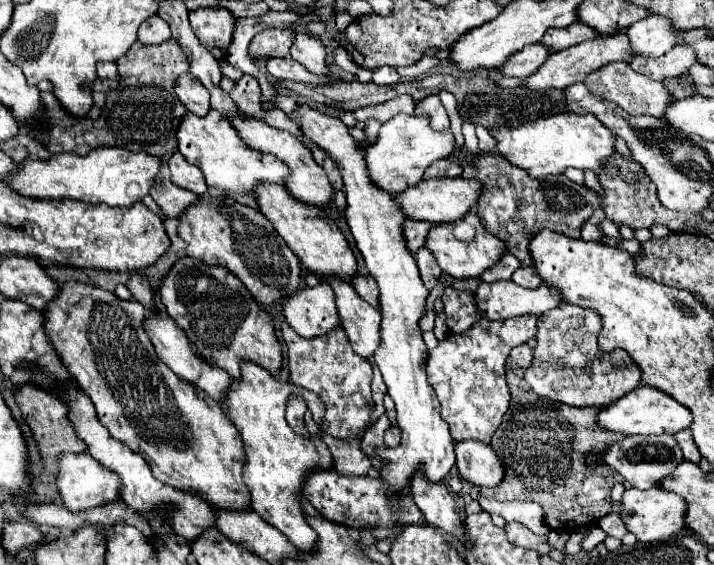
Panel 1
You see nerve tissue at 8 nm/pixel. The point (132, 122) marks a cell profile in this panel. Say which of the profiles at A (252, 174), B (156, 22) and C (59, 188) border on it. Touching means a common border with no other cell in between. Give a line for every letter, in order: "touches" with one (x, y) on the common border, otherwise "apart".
A: touches (178, 130)
B: touches (155, 43)
C: touches (109, 147)

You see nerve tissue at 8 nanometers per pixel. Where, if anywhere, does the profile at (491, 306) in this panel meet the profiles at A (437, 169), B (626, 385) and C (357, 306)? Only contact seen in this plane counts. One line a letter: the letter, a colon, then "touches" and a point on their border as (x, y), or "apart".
A: apart
B: touches (551, 309)
C: apart

